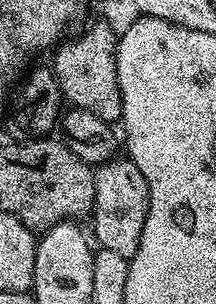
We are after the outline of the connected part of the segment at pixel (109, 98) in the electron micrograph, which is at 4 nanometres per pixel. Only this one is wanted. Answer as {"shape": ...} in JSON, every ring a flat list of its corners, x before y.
{"shape":[[94,21,75,41,63,40,53,54,52,72,63,98,73,108,92,111,114,123,122,116,122,92,118,82,119,34,106,21]]}

